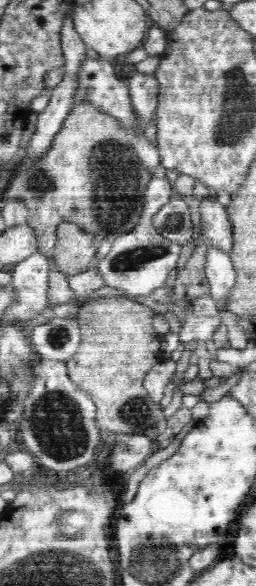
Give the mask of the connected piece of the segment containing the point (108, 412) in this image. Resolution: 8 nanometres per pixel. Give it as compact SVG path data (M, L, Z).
M103 297L90 299L81 305L75 319L82 333L82 340L77 352L66 360L69 378L80 389L87 392L96 406L96 423L99 428L118 435L143 434L147 428L163 420L163 409L156 403L143 386L145 375L159 362L161 340L153 328L154 310L139 304L136 298Z

